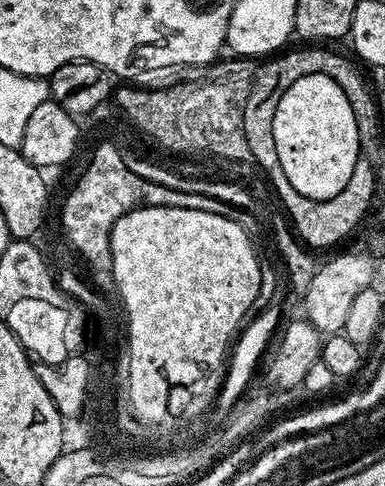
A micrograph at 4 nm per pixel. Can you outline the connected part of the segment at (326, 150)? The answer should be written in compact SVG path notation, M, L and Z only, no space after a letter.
M308 70L304 77L298 78L282 95L274 113L273 126L278 130L281 145L296 144L296 152L281 150L278 162L281 163L283 173L289 178L290 185L294 186L299 194L327 202L334 198L334 194L344 189L346 182L350 182L350 174L354 174L354 166L362 156L362 137L358 134L358 126L354 122L354 110L350 110L350 102L342 86L338 86L334 78Z

